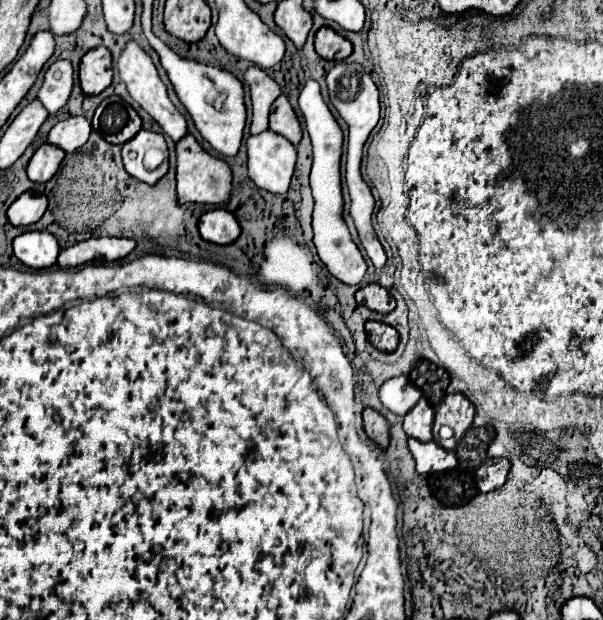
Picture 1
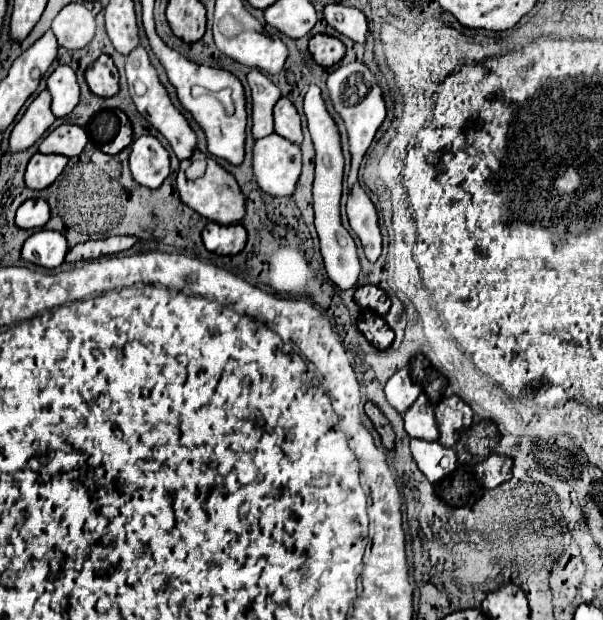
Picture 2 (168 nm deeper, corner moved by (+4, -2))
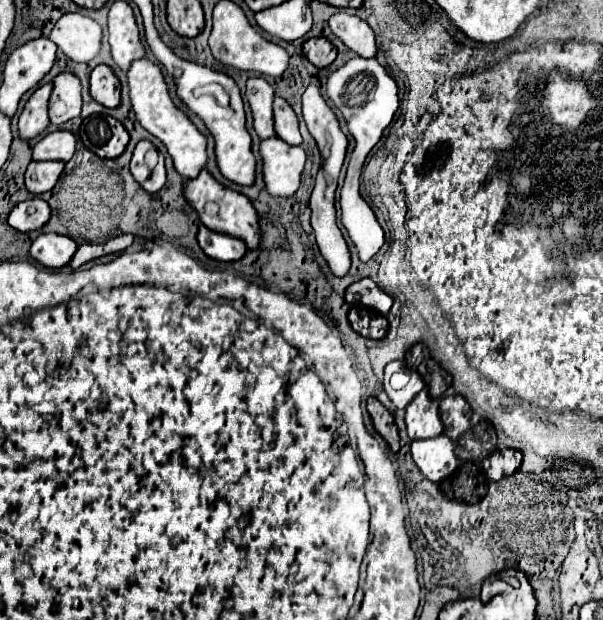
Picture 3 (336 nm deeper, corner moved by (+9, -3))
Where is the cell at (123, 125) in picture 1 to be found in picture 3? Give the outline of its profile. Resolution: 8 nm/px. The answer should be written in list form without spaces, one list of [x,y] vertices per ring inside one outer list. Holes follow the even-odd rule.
[[[96,115],[88,121],[84,119],[78,137],[92,153],[104,159],[120,157],[130,139],[124,125],[110,115]]]

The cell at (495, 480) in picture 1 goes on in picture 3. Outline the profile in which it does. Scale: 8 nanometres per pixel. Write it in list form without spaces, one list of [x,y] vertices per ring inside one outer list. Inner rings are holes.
[[[496,449],[490,457],[486,457],[480,464],[490,481],[500,481],[502,477],[512,475],[522,461],[522,453],[514,449]]]

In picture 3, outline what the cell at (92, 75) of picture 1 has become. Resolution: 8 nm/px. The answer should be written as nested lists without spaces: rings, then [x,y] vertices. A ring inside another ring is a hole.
[[[96,65],[90,73],[90,95],[104,107],[120,105],[120,81],[108,65]]]

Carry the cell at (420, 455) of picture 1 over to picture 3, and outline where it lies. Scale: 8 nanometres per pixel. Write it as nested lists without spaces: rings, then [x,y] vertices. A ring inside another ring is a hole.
[[[446,435],[424,439],[424,441],[412,441],[412,459],[416,467],[422,471],[422,475],[430,481],[444,479],[452,467],[456,467],[456,455],[454,445]]]

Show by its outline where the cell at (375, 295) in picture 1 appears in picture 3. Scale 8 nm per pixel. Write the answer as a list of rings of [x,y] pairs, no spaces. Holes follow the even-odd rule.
[[[362,279],[358,283],[352,283],[346,289],[346,301],[350,305],[372,307],[382,315],[386,315],[392,307],[392,297],[388,293],[384,293],[372,279]]]

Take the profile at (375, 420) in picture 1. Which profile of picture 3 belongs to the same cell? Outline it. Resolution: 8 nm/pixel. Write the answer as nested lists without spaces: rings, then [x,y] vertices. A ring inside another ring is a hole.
[[[368,397],[368,413],[372,417],[376,431],[386,439],[390,451],[396,453],[400,449],[400,445],[398,445],[398,429],[394,425],[392,413],[376,397]]]

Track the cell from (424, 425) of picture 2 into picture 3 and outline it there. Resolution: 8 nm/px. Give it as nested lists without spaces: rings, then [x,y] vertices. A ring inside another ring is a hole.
[[[426,389],[406,407],[406,427],[410,439],[432,439],[442,435],[444,427],[438,415],[438,401],[430,399]]]

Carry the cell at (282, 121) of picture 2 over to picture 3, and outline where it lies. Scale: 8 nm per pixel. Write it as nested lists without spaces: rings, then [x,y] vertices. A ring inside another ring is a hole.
[[[282,97],[274,99],[274,131],[288,145],[302,143],[302,137],[298,131],[298,119],[296,119],[292,107]]]

